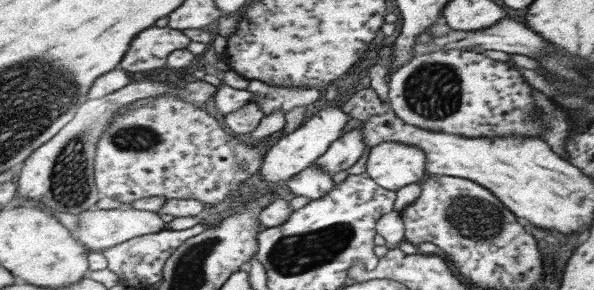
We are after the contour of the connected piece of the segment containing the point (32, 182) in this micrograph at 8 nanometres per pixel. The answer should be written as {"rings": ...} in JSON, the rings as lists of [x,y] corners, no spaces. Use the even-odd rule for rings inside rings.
{"rings":[[[141,78],[100,99],[89,99],[88,103],[82,105],[82,109],[77,111],[73,120],[68,122],[68,125],[65,125],[52,140],[48,141],[48,145],[42,145],[42,149],[36,149],[30,161],[26,161],[26,167],[22,169],[22,175],[18,181],[18,199],[20,200],[17,205],[34,204],[44,210],[52,209],[58,213],[74,215],[94,209],[102,199],[102,193],[95,180],[96,145],[100,142],[100,137],[104,136],[102,133],[106,133],[106,130],[110,128],[108,121],[114,120],[116,112],[122,111],[122,108],[142,98],[160,96],[166,92],[172,92],[182,97],[182,100],[196,104],[200,108],[206,108],[204,103],[212,95],[216,95],[218,88],[203,80],[179,87],[177,85],[170,87],[170,84],[165,84],[165,81]]]}

